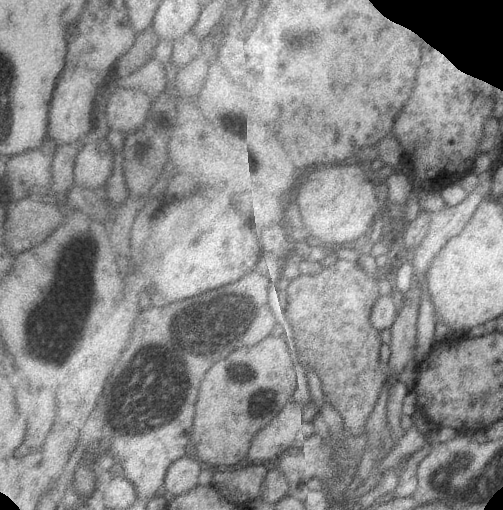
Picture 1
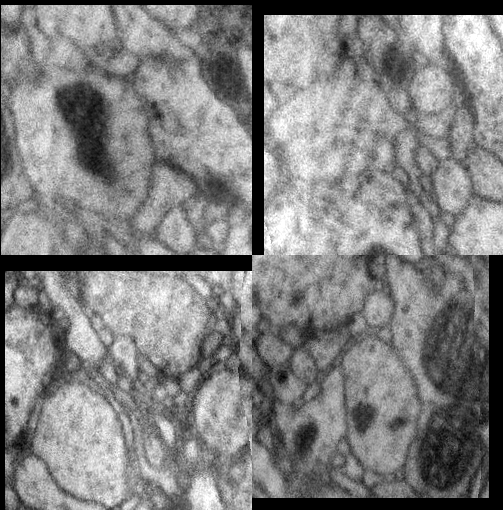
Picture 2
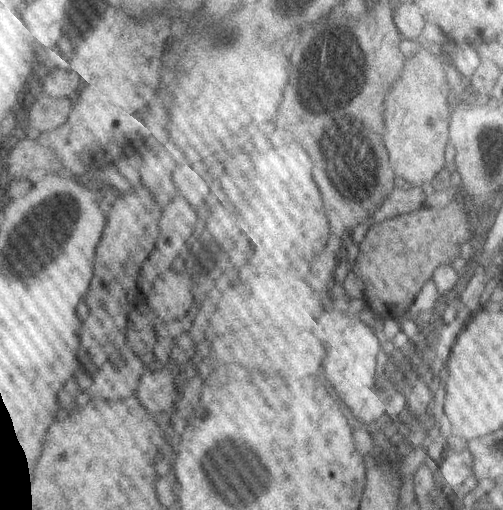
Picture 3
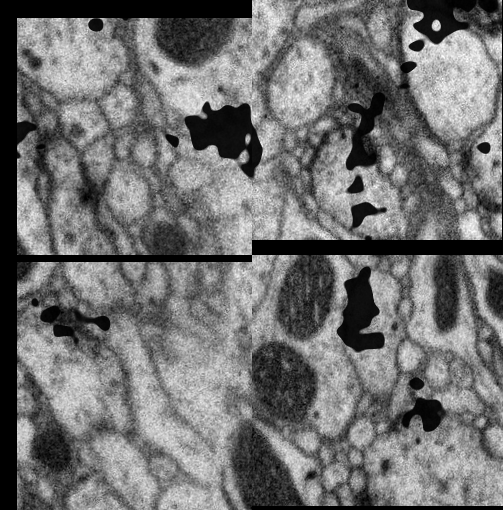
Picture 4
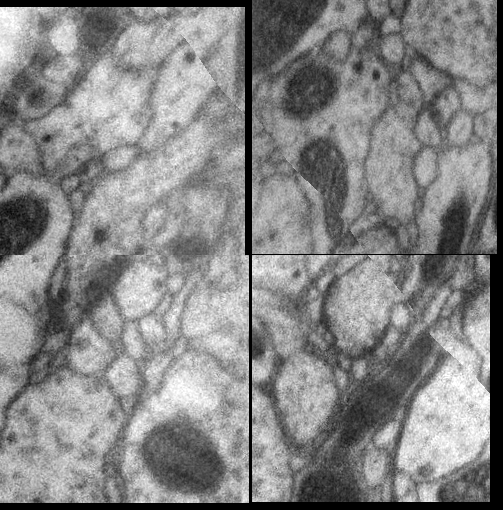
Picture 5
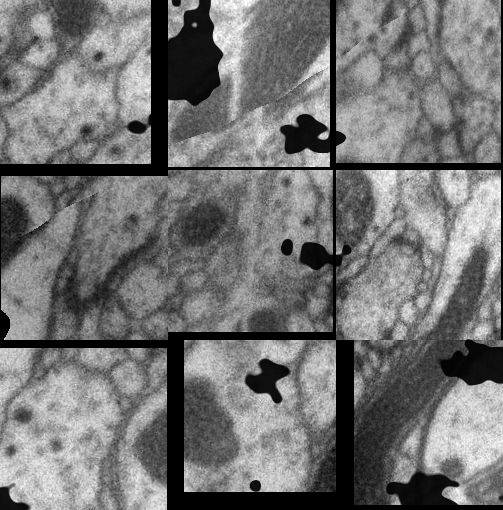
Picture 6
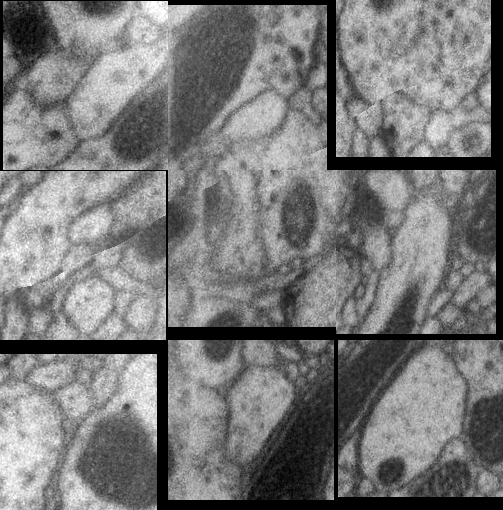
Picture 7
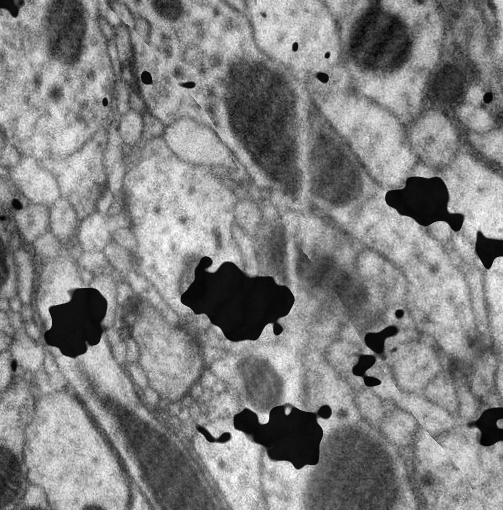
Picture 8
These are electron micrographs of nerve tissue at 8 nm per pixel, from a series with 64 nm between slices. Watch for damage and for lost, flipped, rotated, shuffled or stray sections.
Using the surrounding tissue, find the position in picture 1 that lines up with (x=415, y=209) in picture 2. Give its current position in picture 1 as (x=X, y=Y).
(x=224, y=30)

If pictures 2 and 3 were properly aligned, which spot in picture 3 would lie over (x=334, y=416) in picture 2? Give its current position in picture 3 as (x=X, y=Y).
(x=458, y=122)

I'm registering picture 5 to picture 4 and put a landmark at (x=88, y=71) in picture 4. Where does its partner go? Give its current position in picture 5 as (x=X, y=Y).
(x=81, y=405)

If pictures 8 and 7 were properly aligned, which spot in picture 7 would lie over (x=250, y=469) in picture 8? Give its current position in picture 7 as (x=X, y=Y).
(x=237, y=420)

